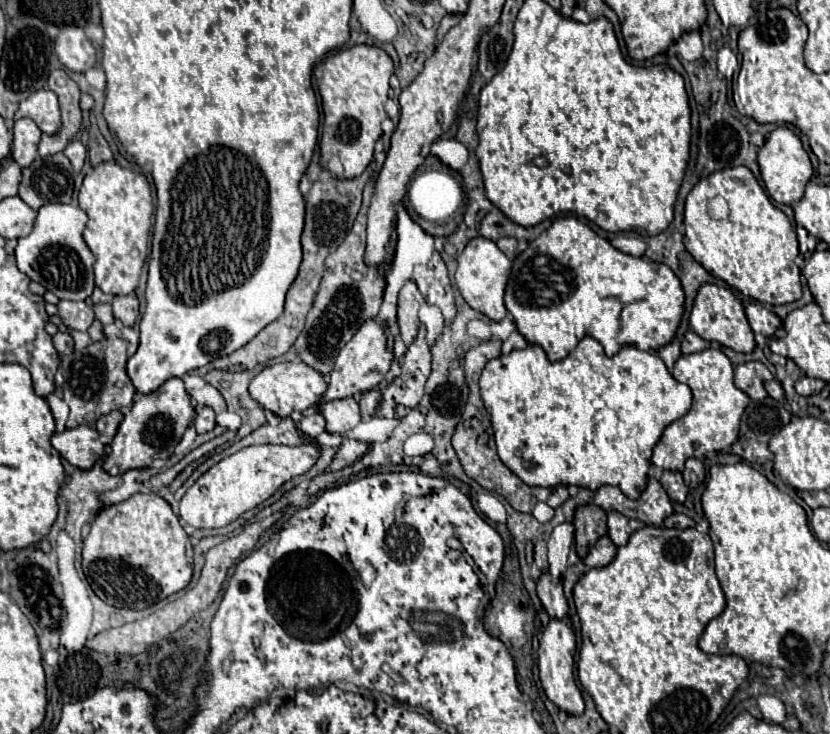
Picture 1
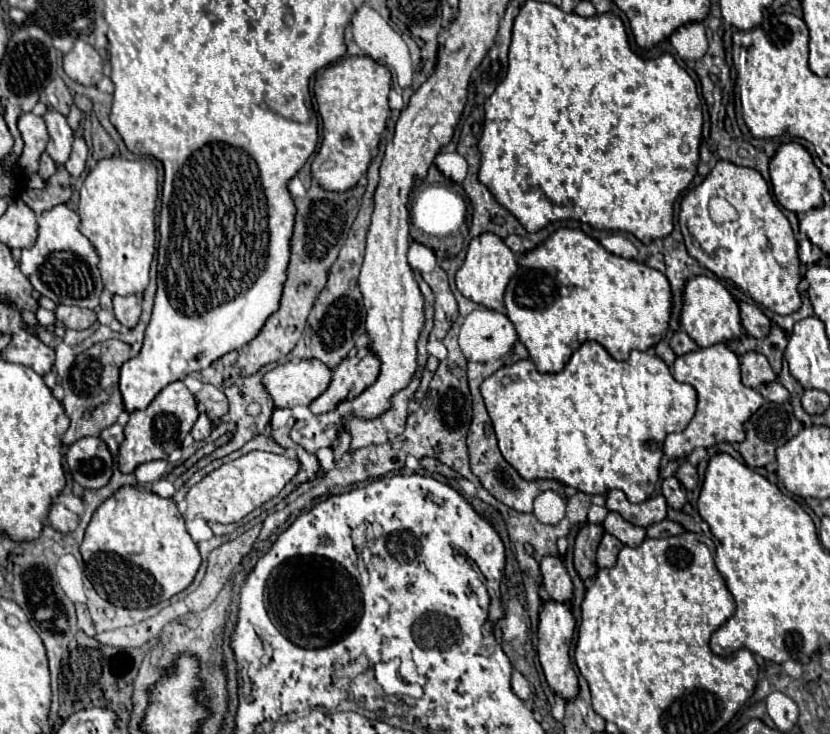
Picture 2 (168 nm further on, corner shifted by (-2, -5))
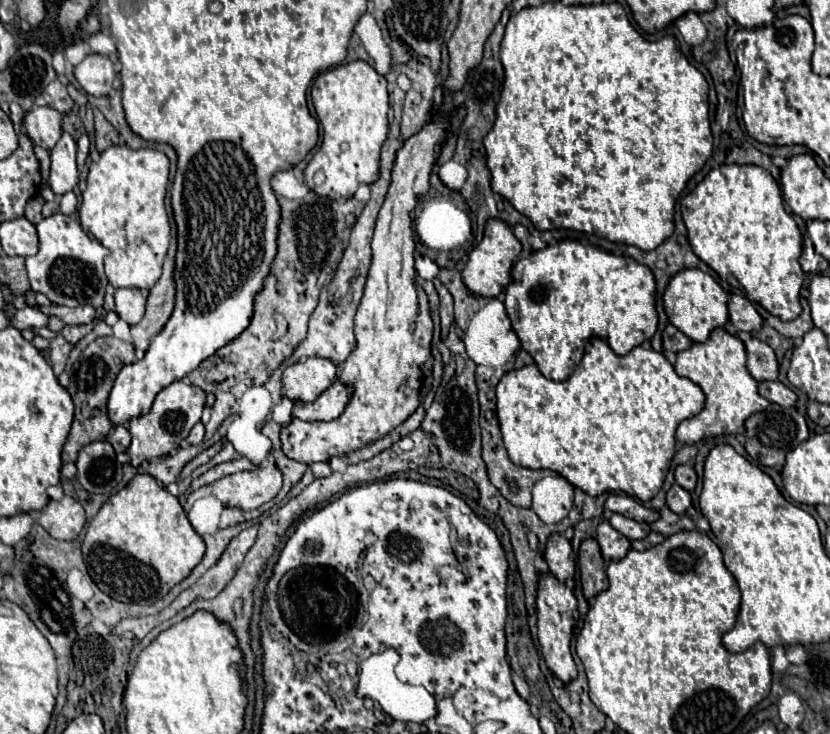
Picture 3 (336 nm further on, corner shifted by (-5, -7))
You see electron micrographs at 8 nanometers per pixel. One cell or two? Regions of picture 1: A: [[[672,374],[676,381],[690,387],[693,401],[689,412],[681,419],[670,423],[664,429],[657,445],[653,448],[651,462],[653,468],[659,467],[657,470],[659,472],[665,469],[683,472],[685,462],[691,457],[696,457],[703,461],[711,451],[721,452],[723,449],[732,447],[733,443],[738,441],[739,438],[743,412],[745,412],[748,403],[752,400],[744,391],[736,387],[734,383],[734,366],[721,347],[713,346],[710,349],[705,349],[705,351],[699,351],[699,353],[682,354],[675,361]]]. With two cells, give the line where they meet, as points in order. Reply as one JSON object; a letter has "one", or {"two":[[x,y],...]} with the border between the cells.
{"A":"one"}

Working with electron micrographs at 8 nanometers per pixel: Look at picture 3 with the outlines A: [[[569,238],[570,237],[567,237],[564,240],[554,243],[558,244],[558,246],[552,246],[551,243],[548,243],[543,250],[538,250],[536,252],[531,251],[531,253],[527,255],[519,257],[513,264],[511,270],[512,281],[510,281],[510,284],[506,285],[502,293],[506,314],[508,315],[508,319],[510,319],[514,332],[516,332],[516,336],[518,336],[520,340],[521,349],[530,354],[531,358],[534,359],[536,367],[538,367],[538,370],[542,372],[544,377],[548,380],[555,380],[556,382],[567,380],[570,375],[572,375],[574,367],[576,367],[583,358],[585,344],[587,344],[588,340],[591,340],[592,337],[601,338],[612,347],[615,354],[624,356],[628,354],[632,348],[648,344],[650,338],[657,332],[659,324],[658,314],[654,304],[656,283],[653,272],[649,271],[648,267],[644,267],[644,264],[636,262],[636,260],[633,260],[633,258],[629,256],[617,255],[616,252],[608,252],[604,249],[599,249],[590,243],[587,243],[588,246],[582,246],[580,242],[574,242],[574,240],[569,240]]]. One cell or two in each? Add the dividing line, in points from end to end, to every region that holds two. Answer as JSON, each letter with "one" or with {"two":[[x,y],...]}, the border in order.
{"A":"one"}

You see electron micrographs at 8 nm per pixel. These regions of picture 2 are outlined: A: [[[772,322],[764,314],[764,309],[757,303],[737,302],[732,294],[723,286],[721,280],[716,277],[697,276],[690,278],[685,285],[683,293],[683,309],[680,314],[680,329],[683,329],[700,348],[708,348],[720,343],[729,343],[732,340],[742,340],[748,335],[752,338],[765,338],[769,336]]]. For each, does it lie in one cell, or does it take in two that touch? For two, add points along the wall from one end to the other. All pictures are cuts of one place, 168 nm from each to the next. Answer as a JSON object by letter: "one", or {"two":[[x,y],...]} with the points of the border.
{"A":{"two":[[738,302],[740,321],[746,334]]}}

